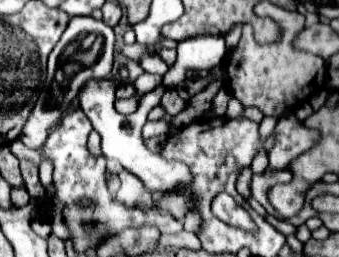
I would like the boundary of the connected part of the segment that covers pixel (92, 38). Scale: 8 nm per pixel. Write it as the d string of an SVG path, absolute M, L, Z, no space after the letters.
M74 16L64 30L62 38L54 46L48 56L48 76L44 82L44 90L40 92L32 116L26 122L20 140L30 148L40 148L48 138L48 128L58 120L60 112L78 96L82 84L90 78L110 78L114 61L115 33L102 20L94 20L92 16Z

